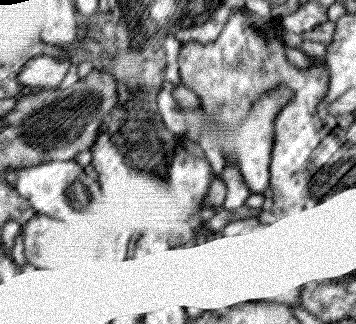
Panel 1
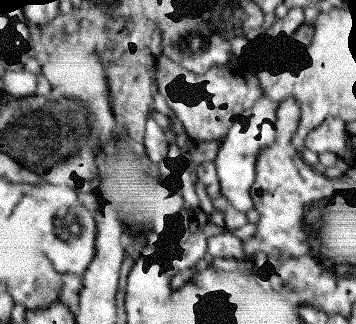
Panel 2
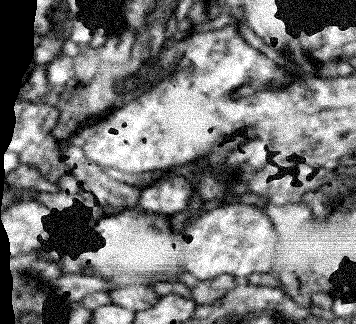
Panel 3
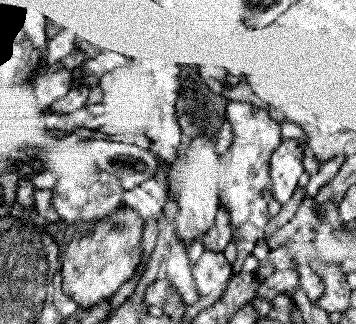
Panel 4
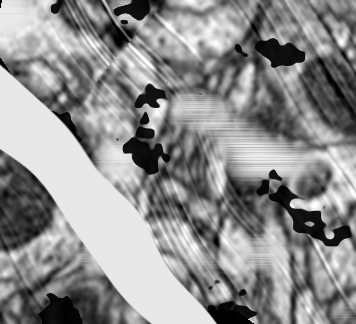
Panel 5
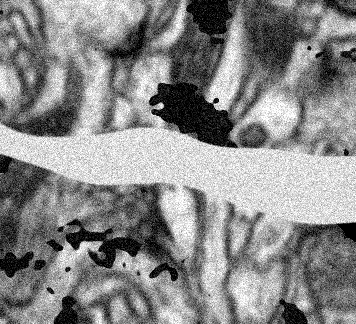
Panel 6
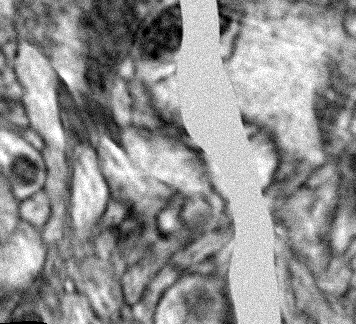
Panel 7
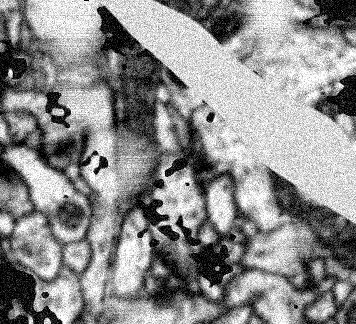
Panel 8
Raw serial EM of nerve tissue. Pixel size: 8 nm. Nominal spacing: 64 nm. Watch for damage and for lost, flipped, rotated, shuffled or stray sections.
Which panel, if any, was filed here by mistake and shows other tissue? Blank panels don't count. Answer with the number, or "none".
3

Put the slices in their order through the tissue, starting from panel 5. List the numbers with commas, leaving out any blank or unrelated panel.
5, 2, 1, 6, 8, 7, 4

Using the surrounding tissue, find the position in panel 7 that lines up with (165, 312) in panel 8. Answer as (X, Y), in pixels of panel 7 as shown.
(117, 254)

